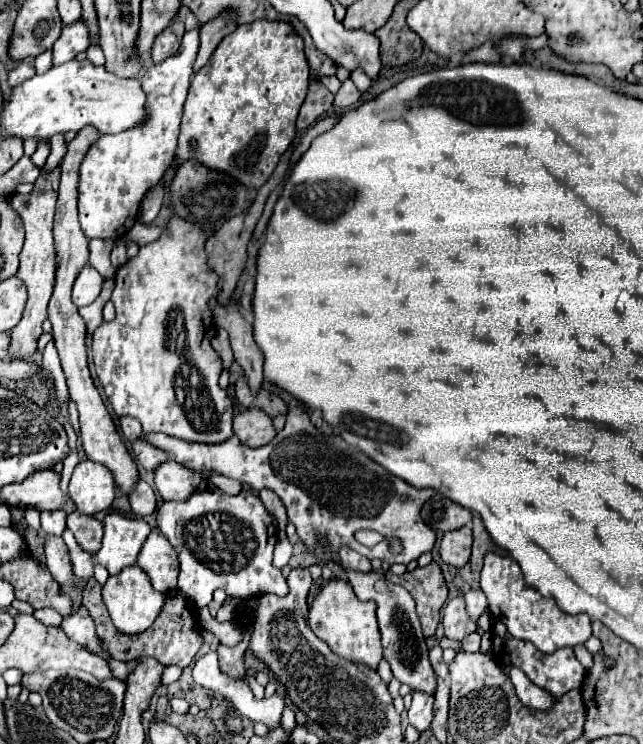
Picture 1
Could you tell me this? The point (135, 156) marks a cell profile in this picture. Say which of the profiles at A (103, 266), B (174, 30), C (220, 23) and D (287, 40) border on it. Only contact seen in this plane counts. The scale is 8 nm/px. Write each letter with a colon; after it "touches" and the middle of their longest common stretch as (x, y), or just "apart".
A: touches (103, 239)
B: touches (175, 53)
C: touches (197, 50)
D: touches (181, 120)

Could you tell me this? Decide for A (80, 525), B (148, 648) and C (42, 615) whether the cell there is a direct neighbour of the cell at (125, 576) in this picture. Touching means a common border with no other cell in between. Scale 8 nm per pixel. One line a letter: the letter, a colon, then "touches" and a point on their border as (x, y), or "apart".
A: apart
B: touches (118, 629)
C: apart

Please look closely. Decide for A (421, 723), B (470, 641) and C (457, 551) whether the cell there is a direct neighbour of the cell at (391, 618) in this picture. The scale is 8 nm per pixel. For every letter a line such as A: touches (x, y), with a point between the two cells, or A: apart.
A: touches (423, 691)
B: apart
C: apart

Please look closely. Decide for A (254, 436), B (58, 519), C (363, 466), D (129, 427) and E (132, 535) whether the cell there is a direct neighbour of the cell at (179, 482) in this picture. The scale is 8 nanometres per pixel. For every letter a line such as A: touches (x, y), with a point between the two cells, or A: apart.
A: apart
B: apart
C: touches (185, 466)
D: apart
E: apart

